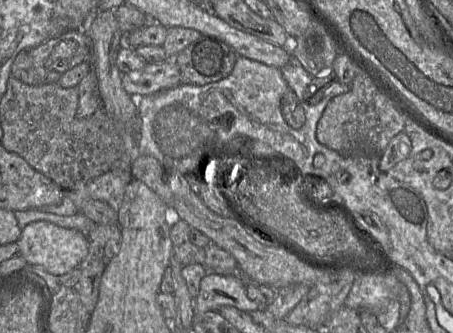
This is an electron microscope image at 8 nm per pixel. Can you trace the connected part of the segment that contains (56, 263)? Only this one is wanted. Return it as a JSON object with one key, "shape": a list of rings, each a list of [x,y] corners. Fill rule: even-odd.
{"shape":[[[48,221],[28,224],[16,242],[21,255],[29,265],[36,265],[46,272],[61,276],[80,266],[89,252],[87,236],[80,231],[63,228]]]}

